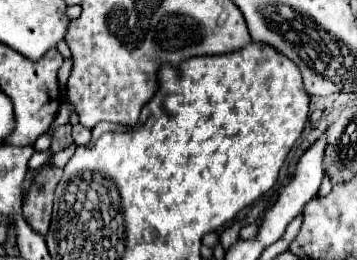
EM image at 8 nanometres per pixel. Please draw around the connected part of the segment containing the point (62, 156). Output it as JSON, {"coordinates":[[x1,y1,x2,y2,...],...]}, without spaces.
{"coordinates":[[72,145,72,147,64,149,64,151,58,151,58,153,54,153,54,155,52,155,52,159,50,159,50,165,52,165,52,167,64,167,64,165,68,163,68,159,72,157,74,149,76,149,76,145]]}

